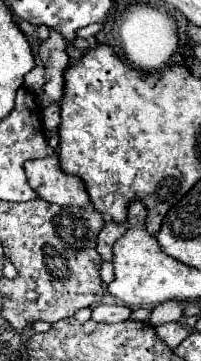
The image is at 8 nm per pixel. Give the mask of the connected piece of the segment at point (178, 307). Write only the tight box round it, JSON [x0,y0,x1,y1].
[150,302,184,326]

